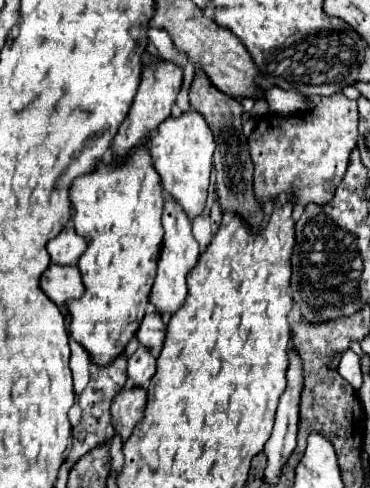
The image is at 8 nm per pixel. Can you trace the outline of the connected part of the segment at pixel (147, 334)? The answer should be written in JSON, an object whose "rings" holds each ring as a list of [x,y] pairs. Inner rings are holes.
{"rings":[[[148,311],[140,323],[136,337],[142,345],[146,345],[158,353],[164,343],[164,333],[166,333],[166,325],[162,321],[162,315],[158,311]]]}

